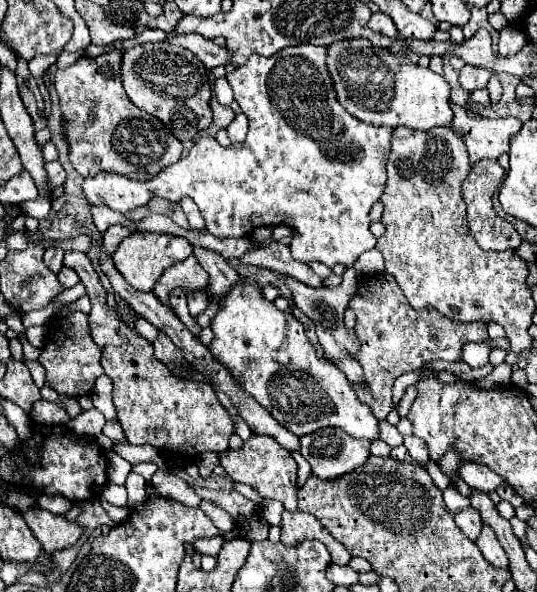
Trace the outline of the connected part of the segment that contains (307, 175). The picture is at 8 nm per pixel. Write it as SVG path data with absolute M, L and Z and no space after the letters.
M302 43L298 47L286 47L282 51L278 51L278 55L272 55L272 57L260 57L260 55L250 55L250 59L246 59L244 65L240 65L238 69L230 71L226 75L232 91L234 91L234 99L238 101L238 105L242 107L242 113L248 117L248 135L244 143L240 145L230 145L228 149L220 147L218 141L214 137L202 137L198 139L190 153L186 157L182 157L180 161L168 165L166 169L162 169L156 177L152 177L150 181L132 181L132 179L126 179L124 175L118 175L118 173L112 173L112 171L102 171L94 177L86 177L84 179L84 195L86 195L86 201L88 203L94 203L94 205L108 205L110 209L118 211L118 213L126 213L130 209L136 209L136 207L144 207L152 197L164 197L172 203L180 203L182 197L190 197L202 217L206 219L206 225L208 225L208 231L220 239L226 239L226 237L242 237L242 235L248 235L252 233L256 227L276 227L276 225L288 225L292 227L296 234L293 236L290 243L290 250L294 259L298 261L304 261L304 263L312 263L312 261L320 261L328 267L334 267L336 263L342 263L342 265L354 265L354 261L368 249L374 249L376 247L376 237L370 233L370 219L368 219L368 213L370 213L370 207L382 197L384 193L384 187L386 187L386 161L388 161L388 155L390 155L390 135L392 135L392 129L390 127L376 127L376 125L368 125L364 121L358 121L356 117L352 117L336 99L336 91L332 87L332 81L330 81L330 75L326 71L326 47L316 47L316 45L310 45L310 43Z

